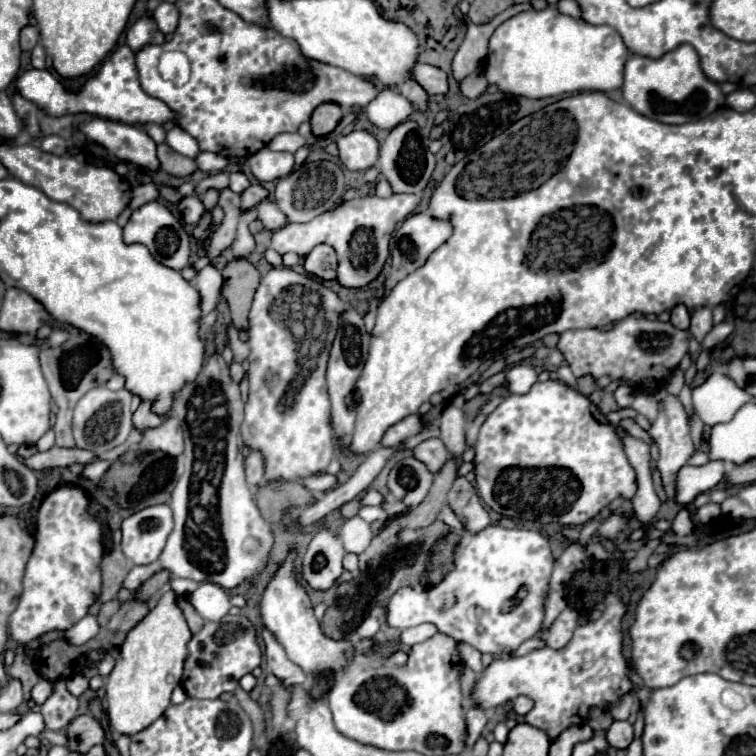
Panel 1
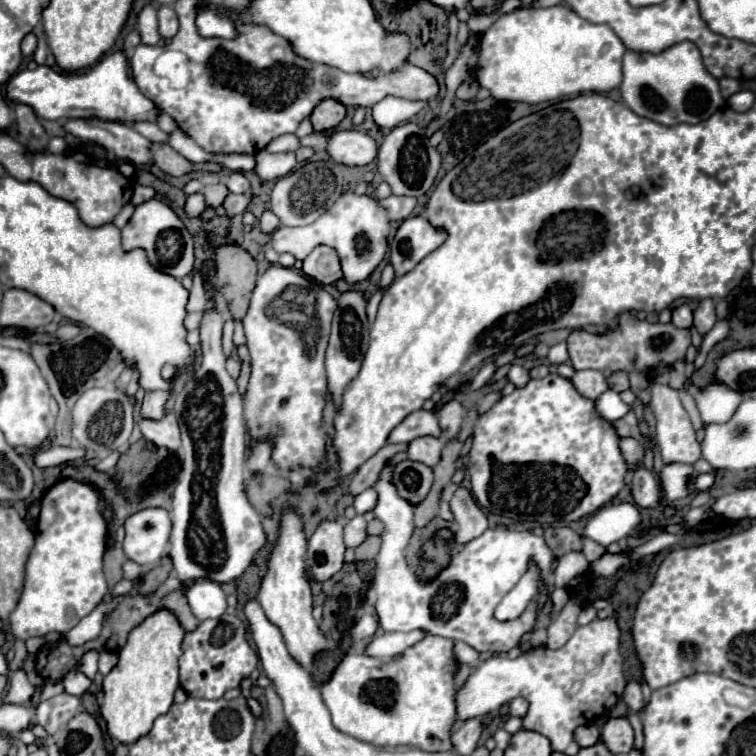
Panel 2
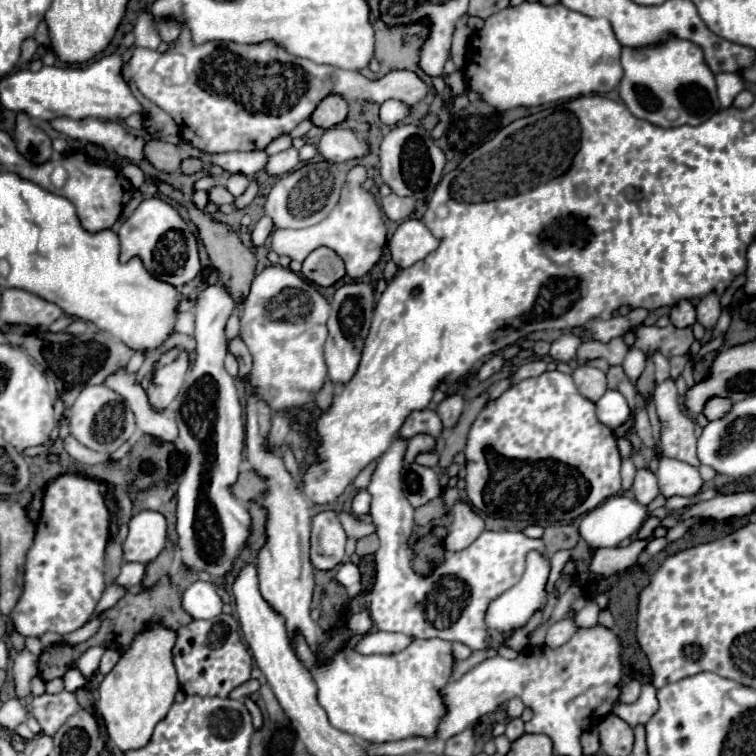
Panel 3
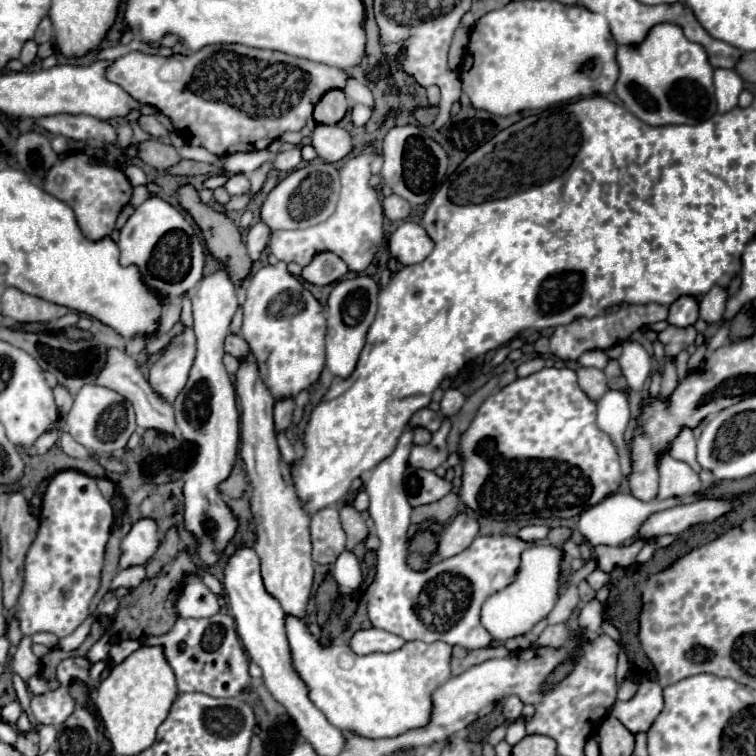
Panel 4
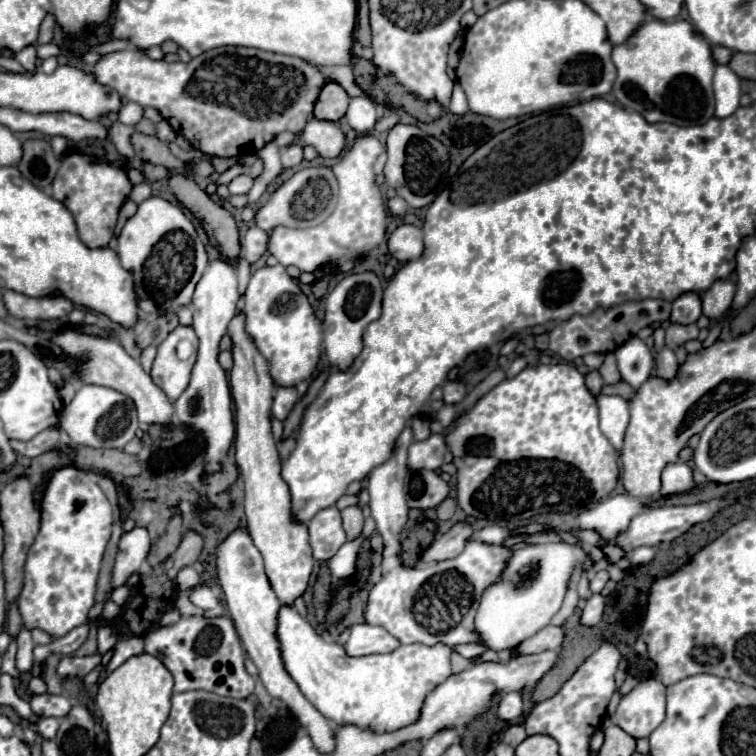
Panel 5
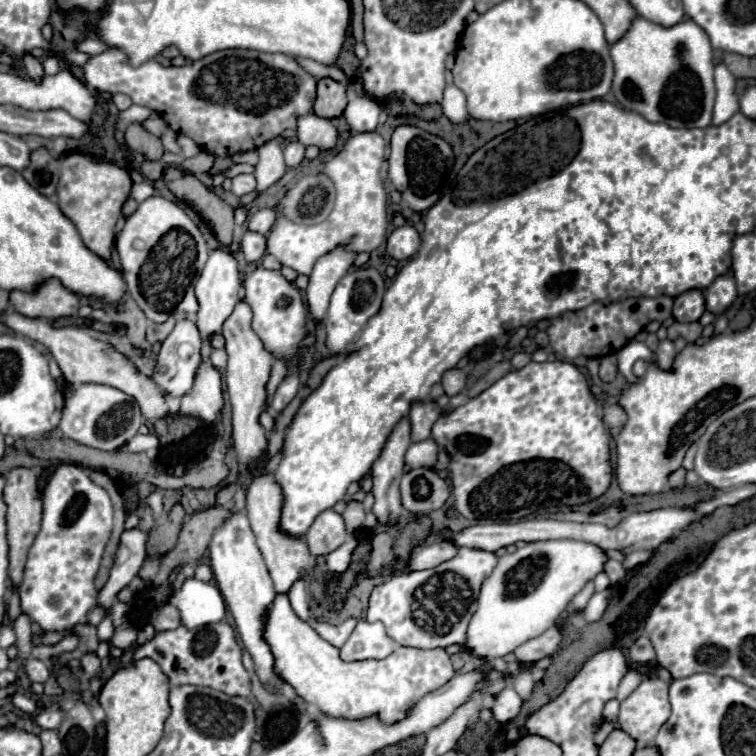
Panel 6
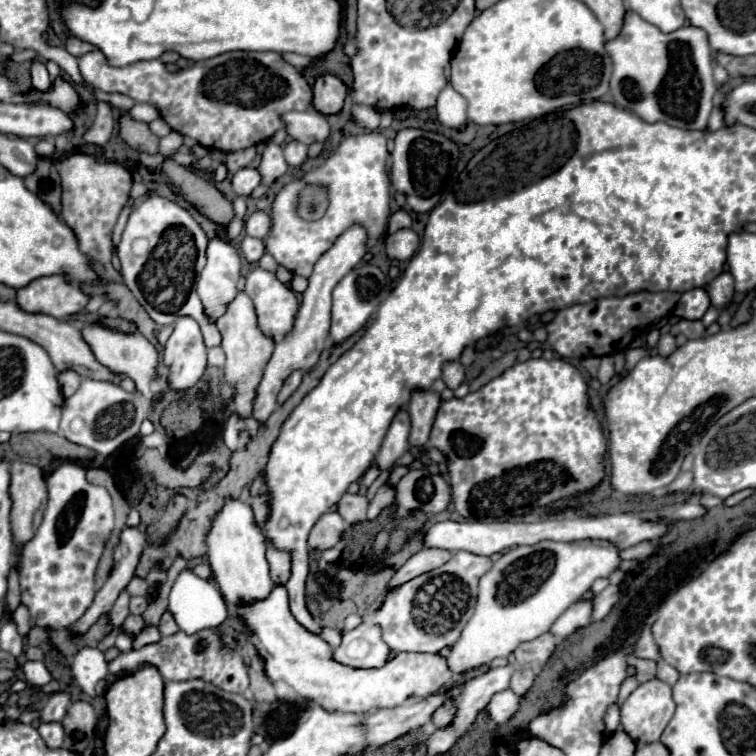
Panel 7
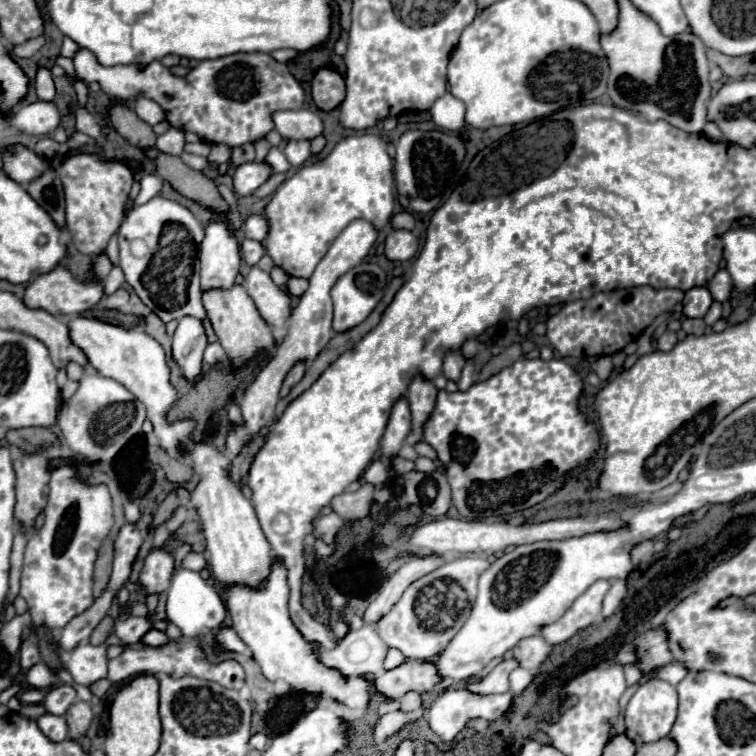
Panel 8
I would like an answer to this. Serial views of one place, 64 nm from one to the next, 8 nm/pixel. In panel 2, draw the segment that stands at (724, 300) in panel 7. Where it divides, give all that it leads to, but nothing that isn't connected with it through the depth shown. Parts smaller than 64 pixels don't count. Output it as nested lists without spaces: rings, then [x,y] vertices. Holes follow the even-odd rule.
[[[710,298],[702,300],[698,308],[694,310],[694,328],[704,336],[712,326],[716,324],[716,312],[714,312],[714,302]]]

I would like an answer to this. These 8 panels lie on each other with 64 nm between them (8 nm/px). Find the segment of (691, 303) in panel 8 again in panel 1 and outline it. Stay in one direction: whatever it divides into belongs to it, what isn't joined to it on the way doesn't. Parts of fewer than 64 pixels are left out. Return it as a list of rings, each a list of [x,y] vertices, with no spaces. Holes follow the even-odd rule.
[[[676,306],[672,312],[670,312],[670,324],[680,328],[680,330],[688,330],[690,326],[690,312],[686,306]]]

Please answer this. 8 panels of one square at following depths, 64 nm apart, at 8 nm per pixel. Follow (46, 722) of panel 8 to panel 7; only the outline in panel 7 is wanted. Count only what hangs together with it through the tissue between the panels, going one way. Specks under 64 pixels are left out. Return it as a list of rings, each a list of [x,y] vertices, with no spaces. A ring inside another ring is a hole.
[[[40,724],[38,732],[48,748],[62,748],[62,740],[64,740],[62,724]]]

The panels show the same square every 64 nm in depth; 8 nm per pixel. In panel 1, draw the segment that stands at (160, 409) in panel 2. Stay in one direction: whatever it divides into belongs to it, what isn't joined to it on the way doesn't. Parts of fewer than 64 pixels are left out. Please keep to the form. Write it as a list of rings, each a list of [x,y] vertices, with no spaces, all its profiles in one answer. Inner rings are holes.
[[[142,402],[138,406],[138,410],[132,414],[132,424],[138,432],[144,432],[148,426],[160,426],[164,422],[162,416],[156,416],[152,410],[150,410],[150,404],[148,402]]]

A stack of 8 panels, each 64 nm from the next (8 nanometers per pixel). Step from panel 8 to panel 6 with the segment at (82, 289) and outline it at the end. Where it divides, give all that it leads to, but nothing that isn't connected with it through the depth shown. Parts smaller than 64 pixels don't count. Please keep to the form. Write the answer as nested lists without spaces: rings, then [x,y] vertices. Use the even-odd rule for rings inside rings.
[[[46,280],[34,294],[20,290],[10,292],[12,308],[28,318],[62,318],[74,316],[78,310],[78,296],[68,292],[58,280]]]

